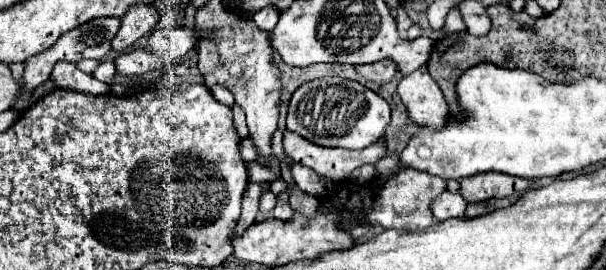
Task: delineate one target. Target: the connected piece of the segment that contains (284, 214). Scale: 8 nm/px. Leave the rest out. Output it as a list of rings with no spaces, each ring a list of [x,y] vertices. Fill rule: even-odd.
[[[285,191],[285,193],[281,193],[279,197],[277,197],[277,205],[275,205],[275,209],[273,209],[273,217],[275,219],[279,219],[279,221],[291,221],[295,215],[293,215],[293,209],[291,209],[291,205],[289,205],[289,191]]]

